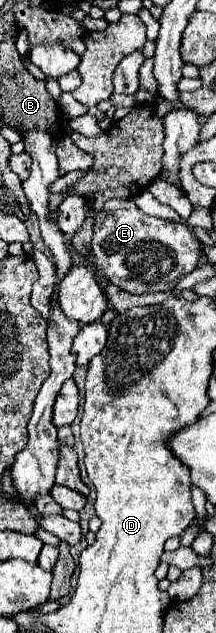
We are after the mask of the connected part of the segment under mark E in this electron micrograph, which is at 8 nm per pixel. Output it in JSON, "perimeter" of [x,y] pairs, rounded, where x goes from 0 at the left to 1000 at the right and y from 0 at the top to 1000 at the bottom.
{"perimeter":[[[505,316],[477,329],[477,341],[440,348],[440,367],[421,395],[440,404],[440,423],[532,452],[606,464],[671,464],[671,461],[764,461],[801,458],[819,442],[884,427],[912,423],[921,408],[921,379],[903,376],[894,363],[856,354],[819,354],[755,344],[708,344],[662,338],[616,316]]]}

